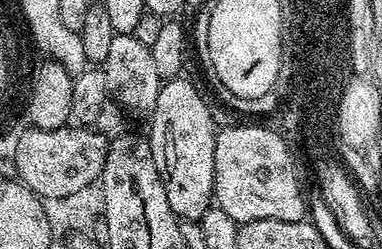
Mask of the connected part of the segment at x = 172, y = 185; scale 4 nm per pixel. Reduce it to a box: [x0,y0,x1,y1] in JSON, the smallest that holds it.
[147,76,218,220]

